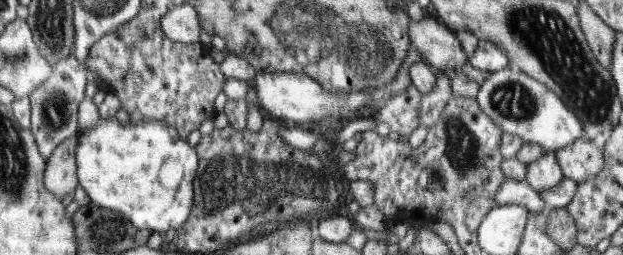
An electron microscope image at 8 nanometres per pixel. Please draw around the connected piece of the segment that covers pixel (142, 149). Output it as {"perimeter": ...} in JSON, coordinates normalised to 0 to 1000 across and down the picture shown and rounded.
{"perimeter":[[[161,459],[161,475],[148,498],[148,506],[135,506],[125,518],[125,569],[122,569],[122,675],[125,682],[125,722],[135,737],[144,792],[162,808],[164,816],[175,816],[175,824],[186,824],[186,831],[196,831],[209,871],[218,894],[225,902],[241,902],[242,910],[268,906],[273,898],[286,898],[292,890],[295,875],[300,871],[302,851],[307,835],[307,816],[310,804],[310,714],[315,690],[315,663],[318,663],[318,620],[316,596],[311,569],[308,569],[299,541],[292,541],[287,529],[287,514],[276,490],[266,486],[260,475],[231,475],[215,482],[205,475],[202,482],[191,478],[186,459],[173,459],[167,467]]]}

